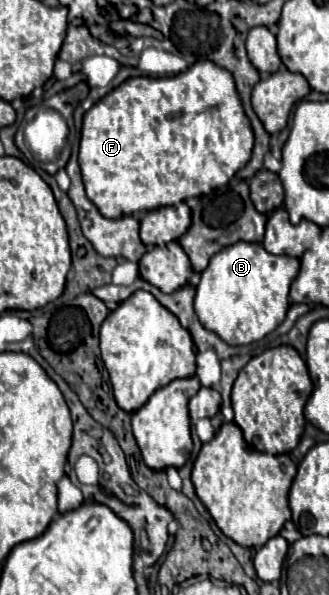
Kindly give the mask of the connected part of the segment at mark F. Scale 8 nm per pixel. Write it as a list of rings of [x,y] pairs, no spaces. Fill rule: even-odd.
[[[200,60],[176,76],[130,78],[96,102],[84,114],[78,162],[88,200],[104,218],[120,218],[168,204],[180,204],[186,198],[208,194],[224,186],[248,164],[252,146],[254,134],[232,74],[210,60]]]

